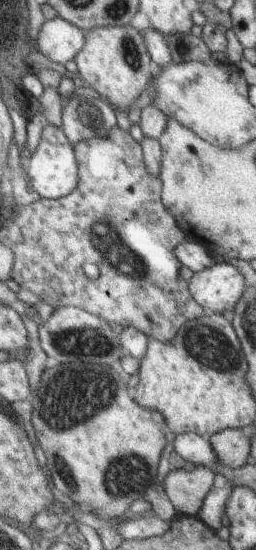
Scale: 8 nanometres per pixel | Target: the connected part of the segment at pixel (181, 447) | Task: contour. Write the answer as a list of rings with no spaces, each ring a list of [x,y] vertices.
[[[188,432],[176,435],[174,449],[182,459],[186,459],[196,466],[214,469],[214,465],[219,462],[209,439],[204,439],[198,433]]]

